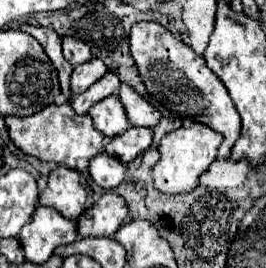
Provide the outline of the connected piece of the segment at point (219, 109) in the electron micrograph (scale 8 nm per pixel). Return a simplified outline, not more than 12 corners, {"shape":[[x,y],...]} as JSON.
{"shape":[[131,27],[149,95],[221,133],[229,159],[241,129],[225,85],[169,29]]}

